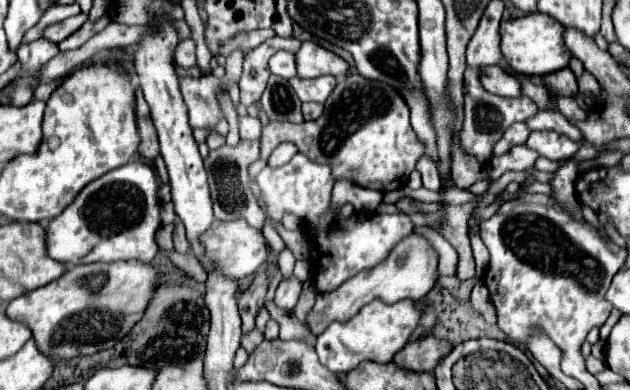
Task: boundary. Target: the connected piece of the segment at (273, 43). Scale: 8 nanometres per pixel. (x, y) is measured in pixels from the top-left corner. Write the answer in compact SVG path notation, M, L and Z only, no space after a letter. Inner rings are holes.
M271 37L267 39L265 43L261 43L259 47L255 47L253 51L249 51L243 59L243 73L241 73L241 79L239 79L239 87L241 87L241 103L247 107L247 105L253 105L261 93L264 92L268 79L271 75L269 67L267 67L267 61L269 57L279 51L279 49L285 49L285 51L291 51L295 53L299 49L301 41L299 39L291 39L291 37Z

